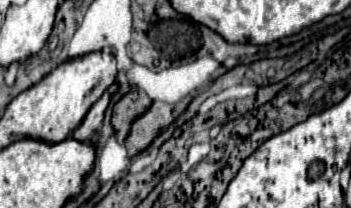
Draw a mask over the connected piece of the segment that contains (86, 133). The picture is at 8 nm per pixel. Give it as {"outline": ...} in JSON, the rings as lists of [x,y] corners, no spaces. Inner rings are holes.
{"outline":[[[110,86],[108,90],[106,90],[106,94],[88,110],[88,114],[86,114],[86,118],[82,120],[82,124],[74,130],[74,140],[78,140],[78,142],[86,142],[86,140],[90,140],[94,134],[96,134],[96,130],[100,128],[100,124],[102,124],[102,118],[104,118],[104,110],[108,108],[108,104],[110,104],[110,96],[114,94],[114,90],[116,90],[116,86]]]}

